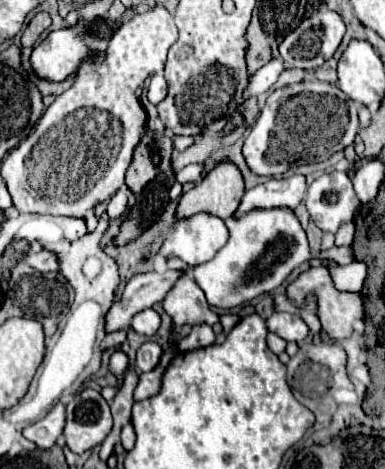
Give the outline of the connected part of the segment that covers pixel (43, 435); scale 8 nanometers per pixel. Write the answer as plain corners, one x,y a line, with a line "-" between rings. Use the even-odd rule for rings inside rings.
56,403
56,407
44,419
40,419
24,429
24,437
34,441
38,447
48,449
56,443
56,437
62,433
64,419
66,419
66,407
64,407
64,403

